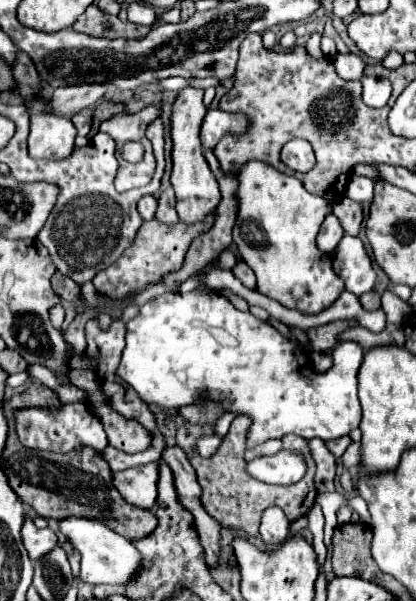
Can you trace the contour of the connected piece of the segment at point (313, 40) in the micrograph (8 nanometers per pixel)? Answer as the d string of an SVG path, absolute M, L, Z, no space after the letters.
M312 33L310 35L310 39L308 39L308 43L306 43L306 49L308 49L308 53L312 55L312 57L316 57L316 59L320 59L320 57L324 57L322 55L322 51L320 51L320 33Z

